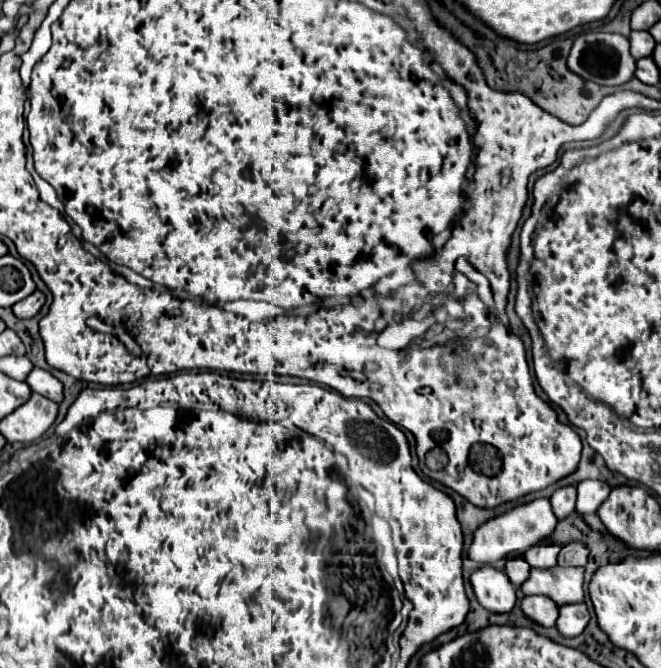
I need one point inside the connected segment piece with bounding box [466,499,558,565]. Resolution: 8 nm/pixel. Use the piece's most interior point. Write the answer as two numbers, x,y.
524,526

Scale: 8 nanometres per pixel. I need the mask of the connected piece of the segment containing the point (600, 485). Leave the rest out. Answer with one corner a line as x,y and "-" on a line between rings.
582,481
576,487
578,499
576,499
576,513
586,515
586,513
596,513
598,507
606,501
610,493
610,485
604,481

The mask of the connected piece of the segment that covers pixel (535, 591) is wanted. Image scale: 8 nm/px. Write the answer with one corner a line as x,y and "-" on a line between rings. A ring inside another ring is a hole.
584,567
578,569
530,569
530,577
520,585
524,595
546,595
558,607
584,601

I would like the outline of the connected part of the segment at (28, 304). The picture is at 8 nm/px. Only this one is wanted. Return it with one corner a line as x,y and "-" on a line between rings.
34,291
30,297
18,301
18,303
12,307
12,311
14,311
14,315
16,315
18,319
30,319
30,317
34,317
34,315
40,311
42,305
44,305
44,295
42,295
40,291

